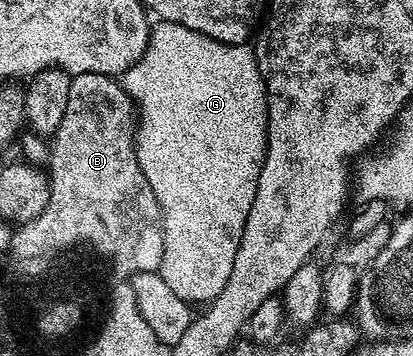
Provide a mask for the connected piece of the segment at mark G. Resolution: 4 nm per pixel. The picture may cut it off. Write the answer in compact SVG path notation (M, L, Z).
M155 21L150 27L150 39L144 56L136 64L132 64L120 75L122 87L136 107L136 149L138 163L152 184L152 192L156 192L156 200L162 213L164 228L164 260L161 276L167 281L169 288L178 297L189 304L209 304L214 297L221 294L224 284L228 284L228 276L232 276L232 260L236 260L236 252L240 248L240 236L244 232L244 224L248 220L248 212L252 208L252 200L256 196L256 188L260 180L260 168L266 158L266 125L268 124L268 108L266 107L266 85L260 76L258 61L249 45L229 46L220 40L212 40L192 28L184 28L184 24Z

